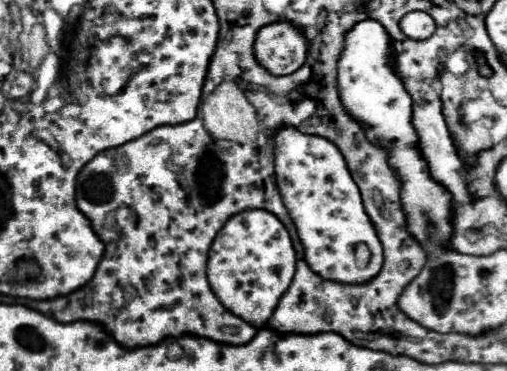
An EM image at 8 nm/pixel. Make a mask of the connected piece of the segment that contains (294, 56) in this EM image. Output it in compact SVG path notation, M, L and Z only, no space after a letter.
M278 21L258 31L254 51L272 75L288 75L306 61L306 39L292 23Z

